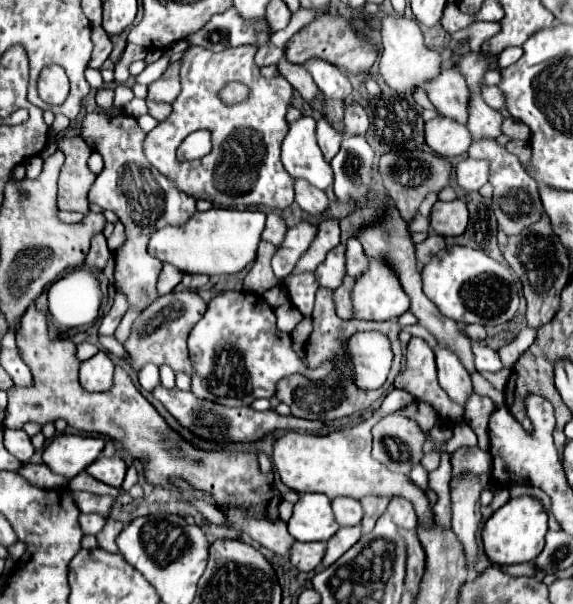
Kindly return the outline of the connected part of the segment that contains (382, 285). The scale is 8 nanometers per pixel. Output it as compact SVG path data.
M369 258L369 272L357 278L353 288L355 318L361 320L391 320L409 310L409 298L399 286L399 280L381 262Z

